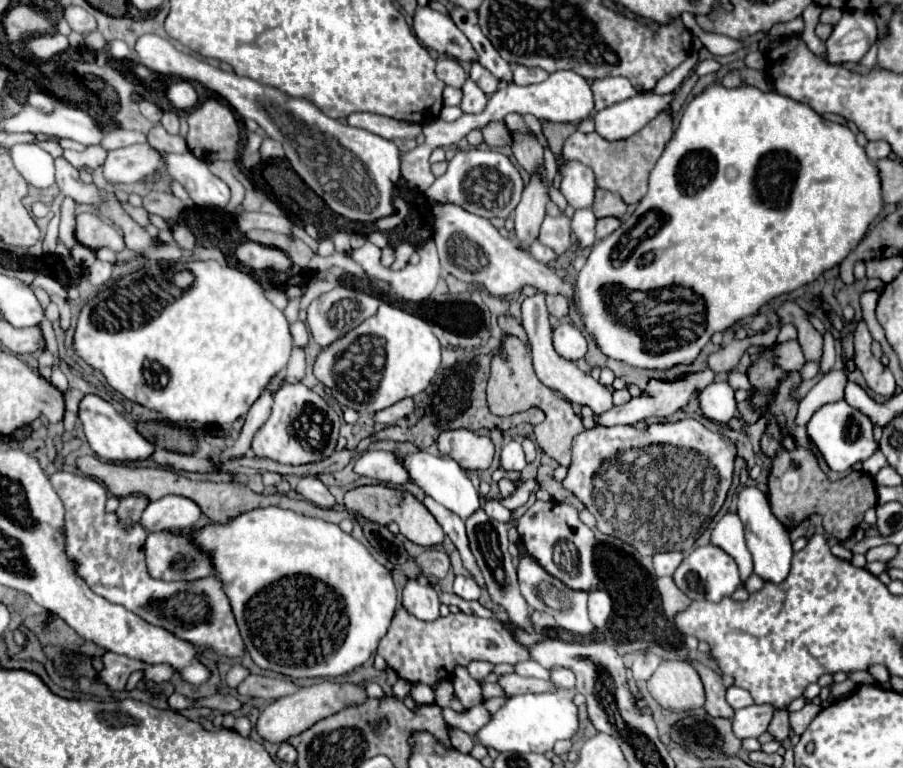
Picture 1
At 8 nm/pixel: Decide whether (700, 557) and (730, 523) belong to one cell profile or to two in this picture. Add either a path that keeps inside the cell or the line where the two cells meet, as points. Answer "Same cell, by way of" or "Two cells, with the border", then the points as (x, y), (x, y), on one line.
Two cells, with the border (711, 543), (725, 550), (735, 560), (743, 584)

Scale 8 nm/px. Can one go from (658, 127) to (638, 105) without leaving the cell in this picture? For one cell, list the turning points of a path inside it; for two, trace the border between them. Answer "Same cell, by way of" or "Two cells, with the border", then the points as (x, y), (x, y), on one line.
Two cells, with the border (596, 133), (600, 134), (605, 140), (625, 140), (625, 138), (629, 138), (629, 136), (639, 132), (653, 118), (661, 115), (661, 112), (669, 108)

